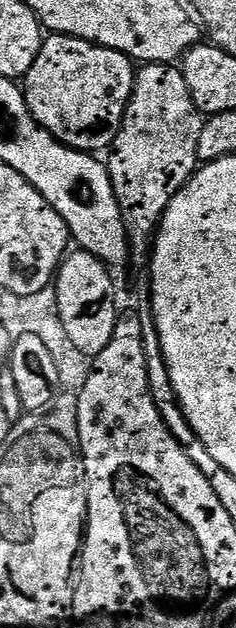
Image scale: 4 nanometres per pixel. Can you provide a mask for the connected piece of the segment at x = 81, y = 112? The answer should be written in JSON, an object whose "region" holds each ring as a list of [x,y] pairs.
{"region":[[[56,33],[43,40],[36,63],[25,75],[24,92],[34,118],[57,141],[73,149],[106,151],[113,146],[122,126],[135,76],[135,62],[127,53]]]}

